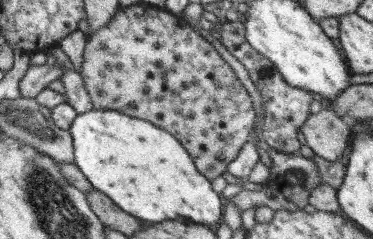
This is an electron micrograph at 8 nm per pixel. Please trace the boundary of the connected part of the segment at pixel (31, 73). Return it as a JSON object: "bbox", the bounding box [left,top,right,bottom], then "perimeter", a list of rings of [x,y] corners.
{"bbox":[19,61,65,99],"perimeter":[[[56,61],[53,66],[24,64],[21,73],[23,77],[19,80],[19,97],[34,99],[40,90],[43,90],[49,82],[53,82],[63,73],[63,69],[65,67]]]}

